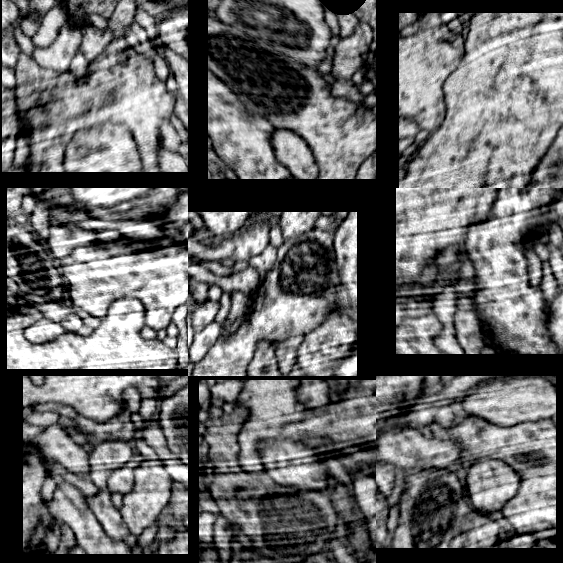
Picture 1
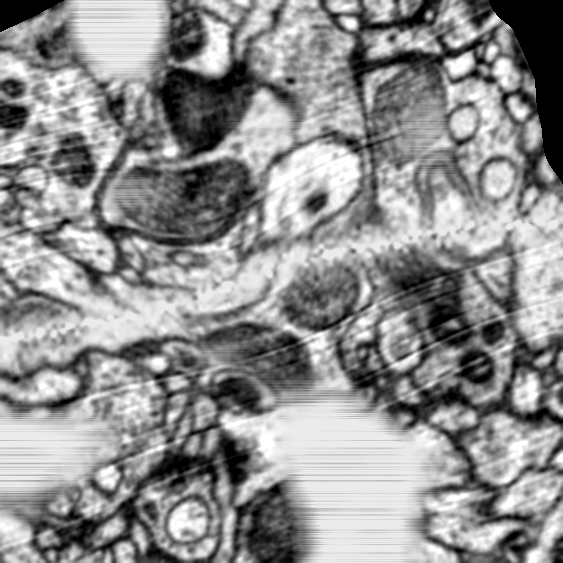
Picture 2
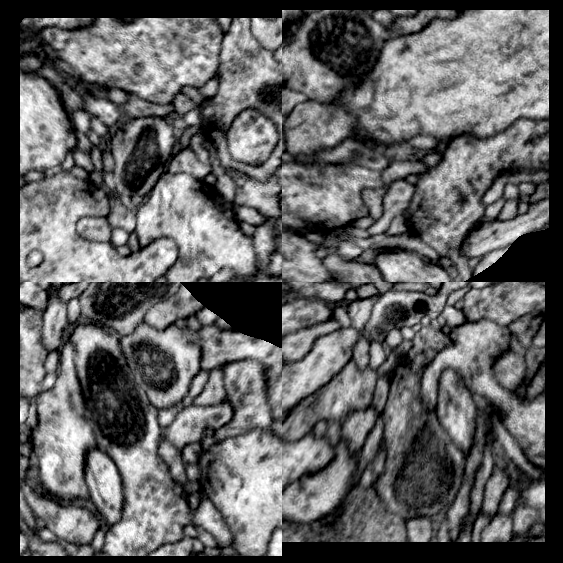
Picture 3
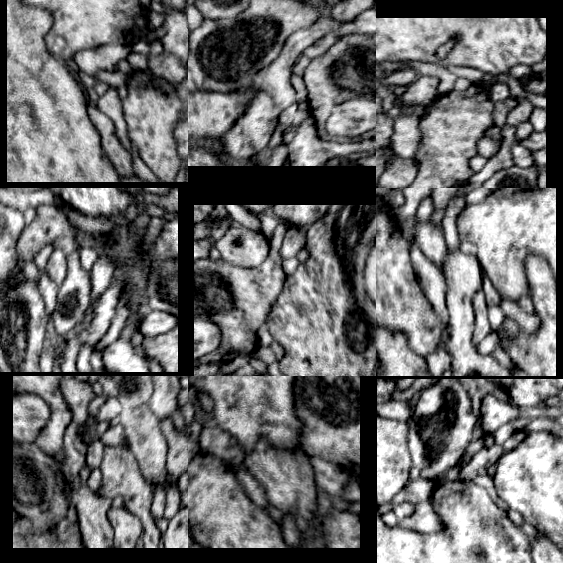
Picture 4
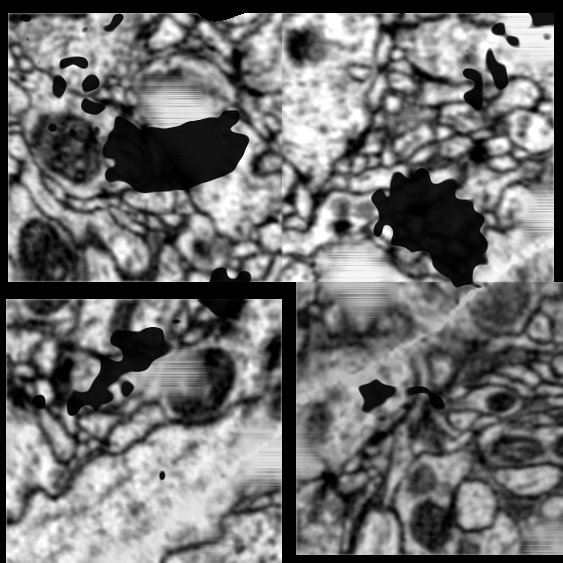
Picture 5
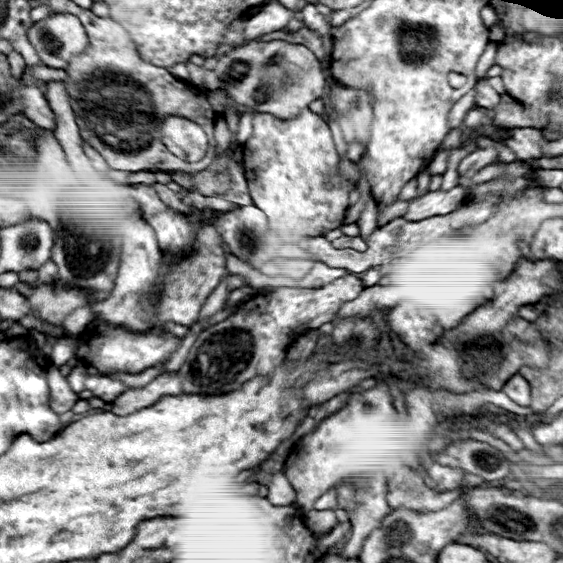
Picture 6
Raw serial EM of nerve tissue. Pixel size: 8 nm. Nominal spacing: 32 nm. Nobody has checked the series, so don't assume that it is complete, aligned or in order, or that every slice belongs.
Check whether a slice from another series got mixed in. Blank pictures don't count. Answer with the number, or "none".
2

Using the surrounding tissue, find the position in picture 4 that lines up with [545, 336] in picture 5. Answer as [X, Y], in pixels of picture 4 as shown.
[149, 328]

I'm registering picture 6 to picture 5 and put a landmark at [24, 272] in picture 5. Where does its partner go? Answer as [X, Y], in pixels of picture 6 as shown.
[61, 240]

